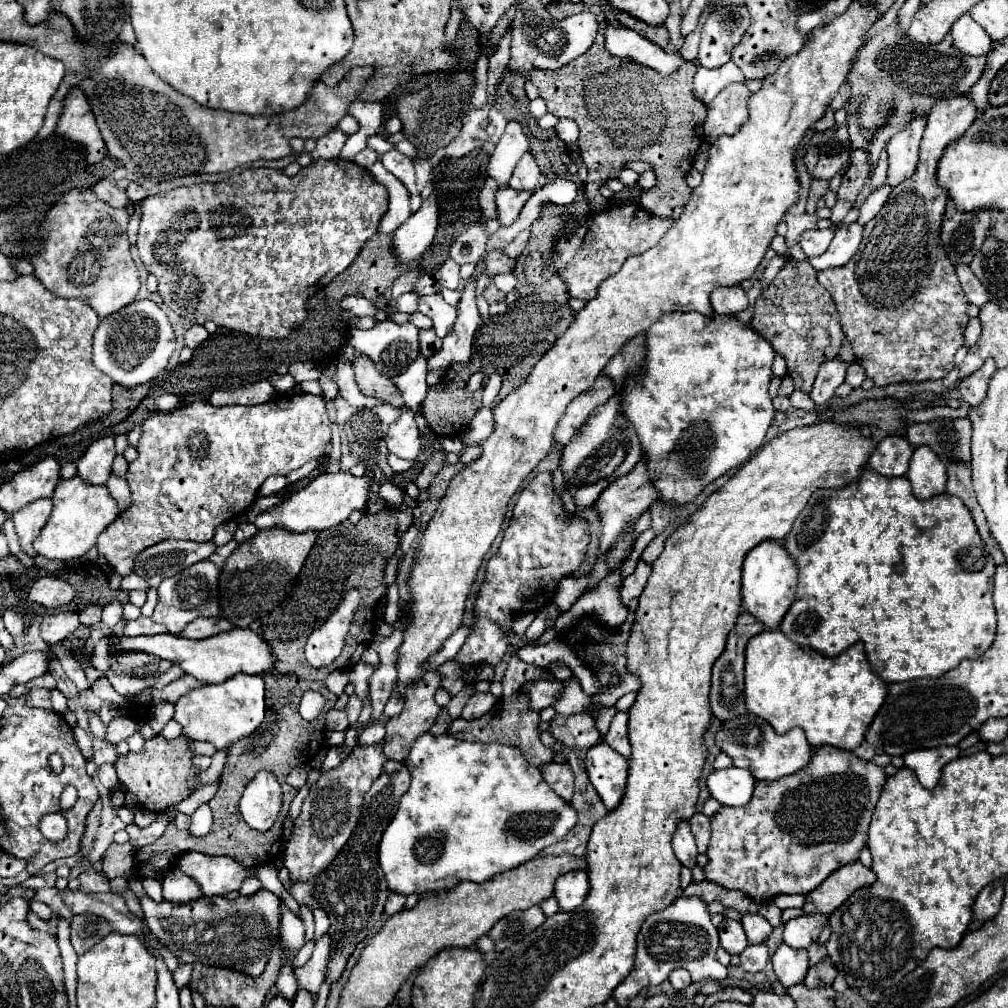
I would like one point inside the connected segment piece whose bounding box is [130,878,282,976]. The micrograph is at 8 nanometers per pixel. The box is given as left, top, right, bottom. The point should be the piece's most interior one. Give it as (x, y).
(238, 934)

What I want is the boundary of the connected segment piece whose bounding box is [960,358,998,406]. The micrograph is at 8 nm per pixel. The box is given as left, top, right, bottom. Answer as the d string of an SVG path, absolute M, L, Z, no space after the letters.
M988 358L980 370L976 370L976 372L970 374L970 376L966 376L966 378L960 382L962 402L966 402L968 406L978 406L978 404L986 398L986 390L988 390L990 378L994 376L996 370L998 370L998 368L994 366L994 360Z

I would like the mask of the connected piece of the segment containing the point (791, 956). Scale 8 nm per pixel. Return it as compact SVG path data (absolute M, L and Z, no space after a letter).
M780 944L780 948L772 956L774 972L782 986L794 986L800 984L808 970L808 952L806 950L794 950L786 944Z

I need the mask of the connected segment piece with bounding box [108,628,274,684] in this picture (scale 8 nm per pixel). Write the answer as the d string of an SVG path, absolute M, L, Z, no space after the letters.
M234 628L230 632L210 636L204 640L188 640L172 634L156 634L150 638L126 638L126 636L110 636L108 638L108 656L114 654L130 654L130 652L146 652L156 658L170 660L172 664L178 664L186 674L194 676L196 680L204 684L222 684L224 680L232 678L238 672L246 674L263 675L274 666L272 651L264 638L252 630L242 630Z

